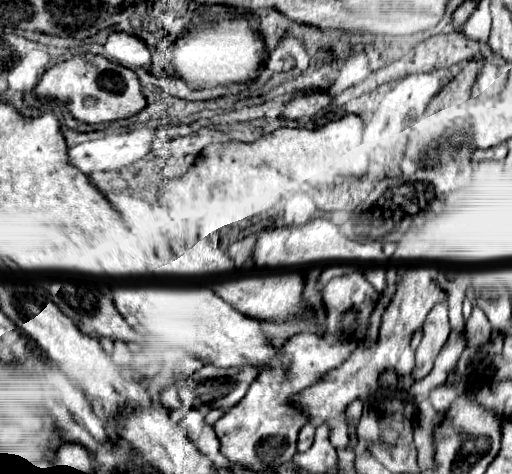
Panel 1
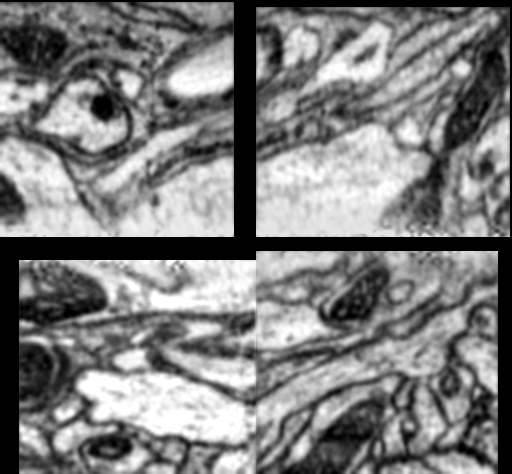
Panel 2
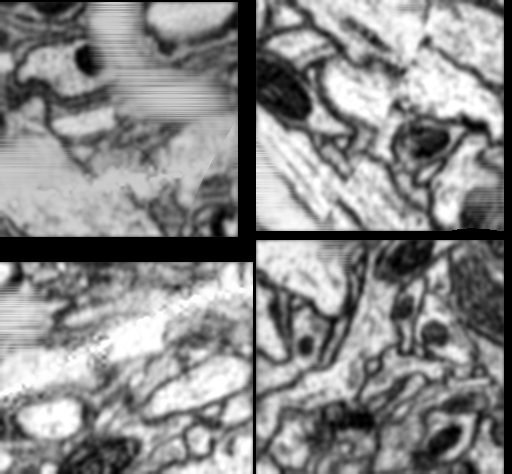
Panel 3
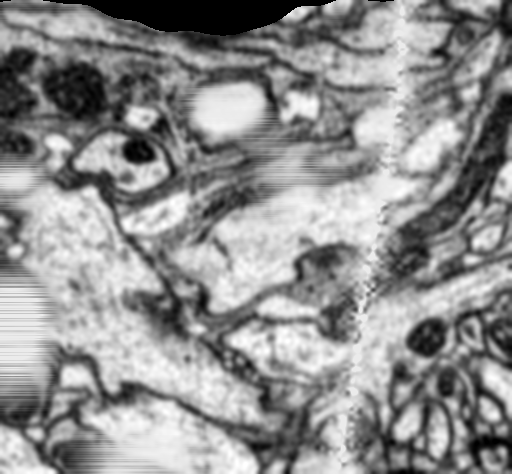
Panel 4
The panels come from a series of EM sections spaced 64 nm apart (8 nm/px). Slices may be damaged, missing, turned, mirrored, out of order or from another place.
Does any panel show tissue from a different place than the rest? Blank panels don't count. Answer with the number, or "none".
none

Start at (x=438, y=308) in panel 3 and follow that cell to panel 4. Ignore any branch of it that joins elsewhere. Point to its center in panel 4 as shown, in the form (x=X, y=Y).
(x=490, y=411)

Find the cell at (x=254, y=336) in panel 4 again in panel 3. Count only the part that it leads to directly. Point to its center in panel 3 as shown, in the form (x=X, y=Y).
(x=293, y=259)

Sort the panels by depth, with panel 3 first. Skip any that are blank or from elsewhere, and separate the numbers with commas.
3, 1, 4, 2

